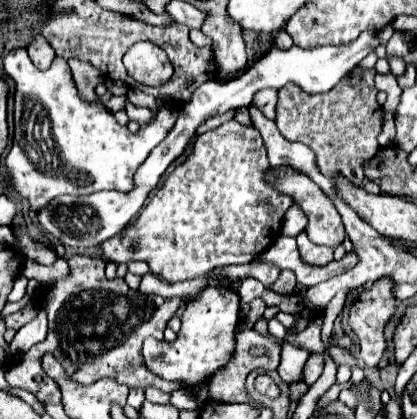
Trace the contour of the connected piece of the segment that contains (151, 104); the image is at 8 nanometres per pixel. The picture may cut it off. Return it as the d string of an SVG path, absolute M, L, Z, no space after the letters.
M130 88L127 92L127 97L135 106L151 109L154 115L156 115L160 110L156 104L156 98L145 94L139 89Z

